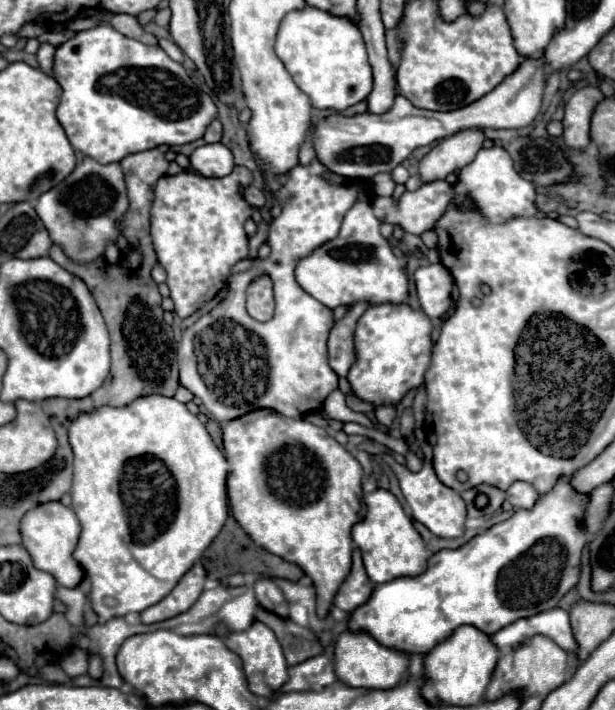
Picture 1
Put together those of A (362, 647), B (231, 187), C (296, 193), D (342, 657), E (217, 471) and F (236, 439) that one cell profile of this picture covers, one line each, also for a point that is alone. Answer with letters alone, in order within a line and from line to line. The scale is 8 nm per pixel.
A D
B
C
E
F

